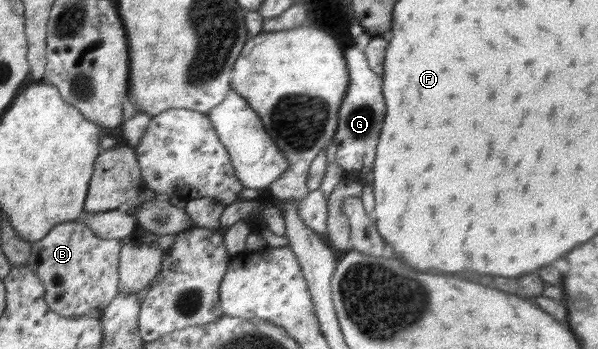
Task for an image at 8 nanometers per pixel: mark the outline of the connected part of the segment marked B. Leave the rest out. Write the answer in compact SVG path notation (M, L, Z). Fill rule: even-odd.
M81 220L66 221L52 228L31 247L26 265L45 285L50 309L63 317L93 316L100 319L106 305L119 293L120 241L106 240L93 233Z

